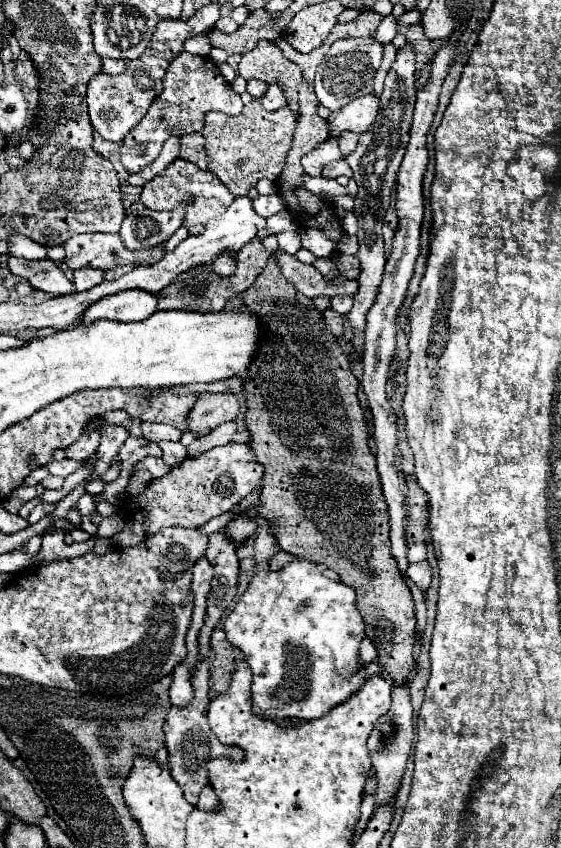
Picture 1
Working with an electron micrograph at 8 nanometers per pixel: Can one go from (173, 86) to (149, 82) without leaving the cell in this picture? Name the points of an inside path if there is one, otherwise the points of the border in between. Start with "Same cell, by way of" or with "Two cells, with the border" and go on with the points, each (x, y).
Two cells, with the border (120, 144), (125, 139), (125, 136), (146, 116), (152, 101), (162, 92), (162, 79), (168, 70), (170, 61), (186, 50)

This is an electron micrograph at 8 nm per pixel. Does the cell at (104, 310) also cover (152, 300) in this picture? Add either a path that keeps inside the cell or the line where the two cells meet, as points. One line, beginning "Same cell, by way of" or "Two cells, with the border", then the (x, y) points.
Same cell, by way of (105, 308), (133, 300)

